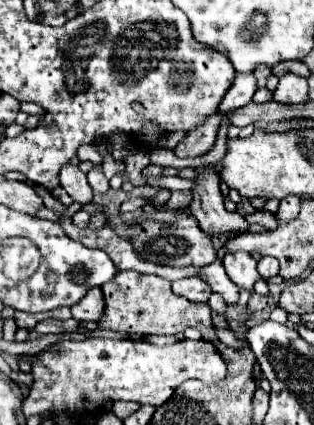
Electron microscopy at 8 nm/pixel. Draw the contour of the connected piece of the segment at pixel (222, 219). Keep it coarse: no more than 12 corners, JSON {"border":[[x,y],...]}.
{"border":[[198,166],[190,212],[208,234],[248,230],[224,208],[218,172]]}

